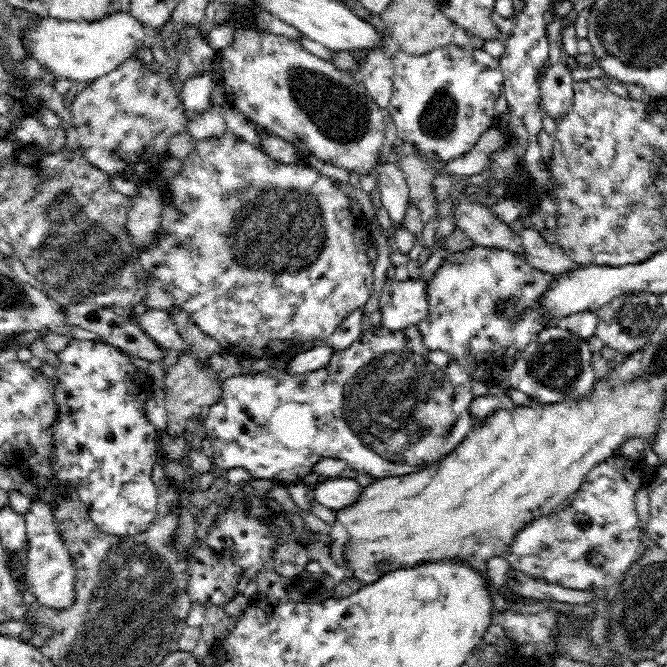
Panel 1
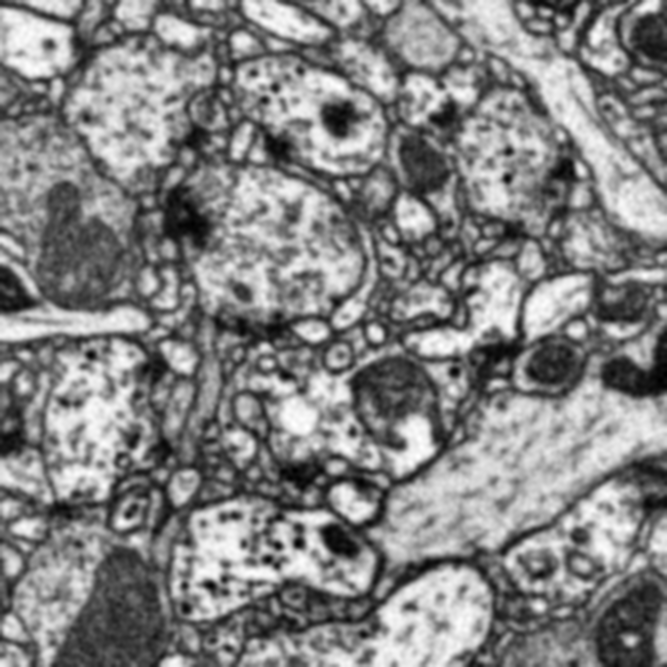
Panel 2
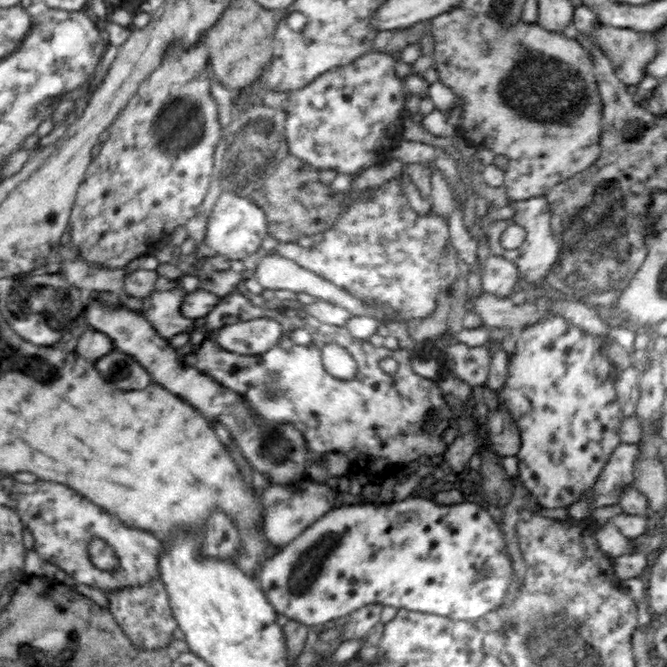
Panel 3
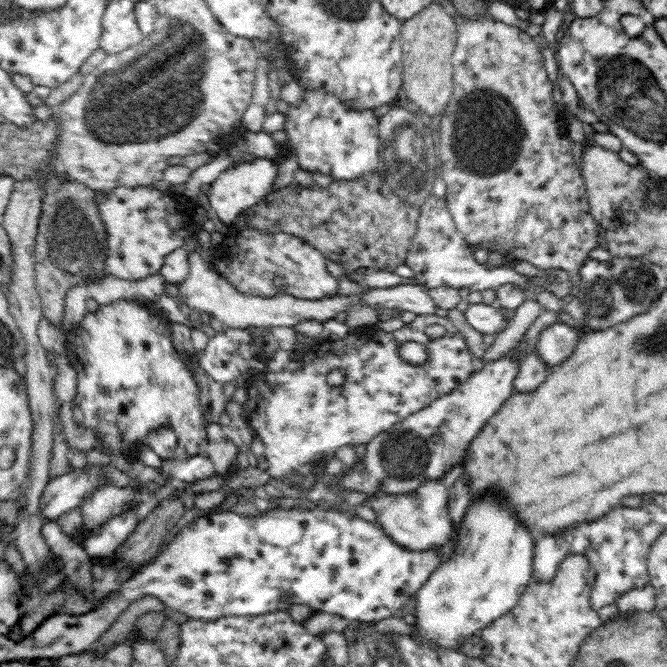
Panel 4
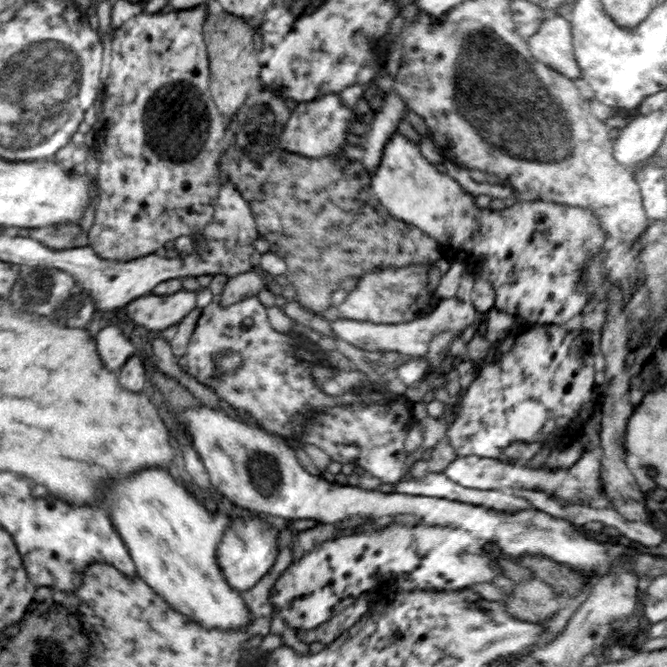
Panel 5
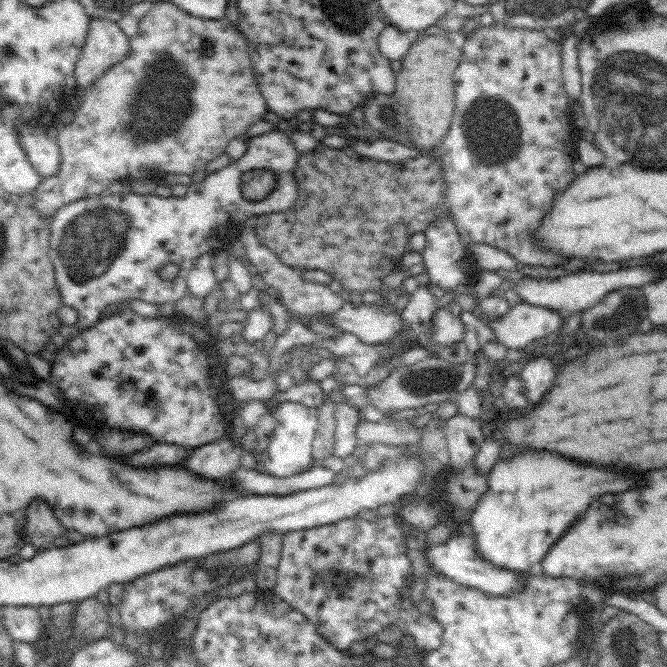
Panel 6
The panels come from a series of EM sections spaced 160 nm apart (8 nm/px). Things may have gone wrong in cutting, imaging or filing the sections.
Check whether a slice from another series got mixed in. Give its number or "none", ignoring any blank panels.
none

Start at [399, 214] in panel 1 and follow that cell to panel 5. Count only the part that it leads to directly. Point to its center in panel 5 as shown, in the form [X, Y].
[227, 241]

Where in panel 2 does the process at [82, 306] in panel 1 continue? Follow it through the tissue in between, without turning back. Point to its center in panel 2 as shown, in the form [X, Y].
[183, 358]

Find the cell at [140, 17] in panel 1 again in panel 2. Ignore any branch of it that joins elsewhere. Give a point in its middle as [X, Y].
[139, 2]

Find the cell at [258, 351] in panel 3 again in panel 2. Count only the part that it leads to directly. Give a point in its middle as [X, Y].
[493, 291]

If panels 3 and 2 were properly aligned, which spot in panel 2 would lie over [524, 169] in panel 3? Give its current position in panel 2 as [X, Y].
[148, 179]

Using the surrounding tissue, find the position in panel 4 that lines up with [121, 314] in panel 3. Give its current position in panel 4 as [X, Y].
[540, 307]

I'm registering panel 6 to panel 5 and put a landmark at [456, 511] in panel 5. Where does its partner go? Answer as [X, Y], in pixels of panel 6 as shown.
[208, 512]

